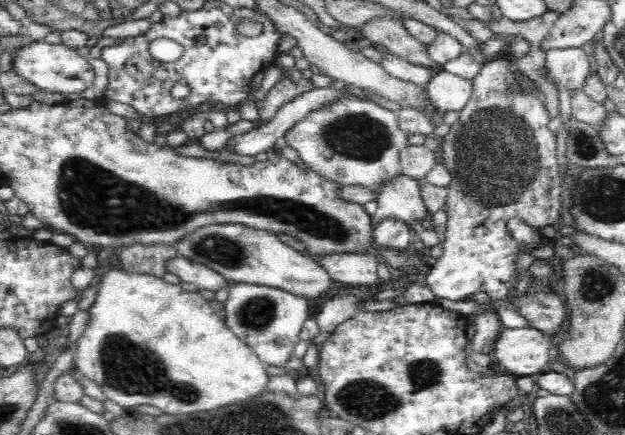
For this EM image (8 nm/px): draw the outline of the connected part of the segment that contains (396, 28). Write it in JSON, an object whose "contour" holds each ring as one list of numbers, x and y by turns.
{"contour":[[374,19,364,25,361,32,372,45,392,52,414,66,426,68,430,73,443,71,443,67,430,58,427,45,410,37,402,21]]}

